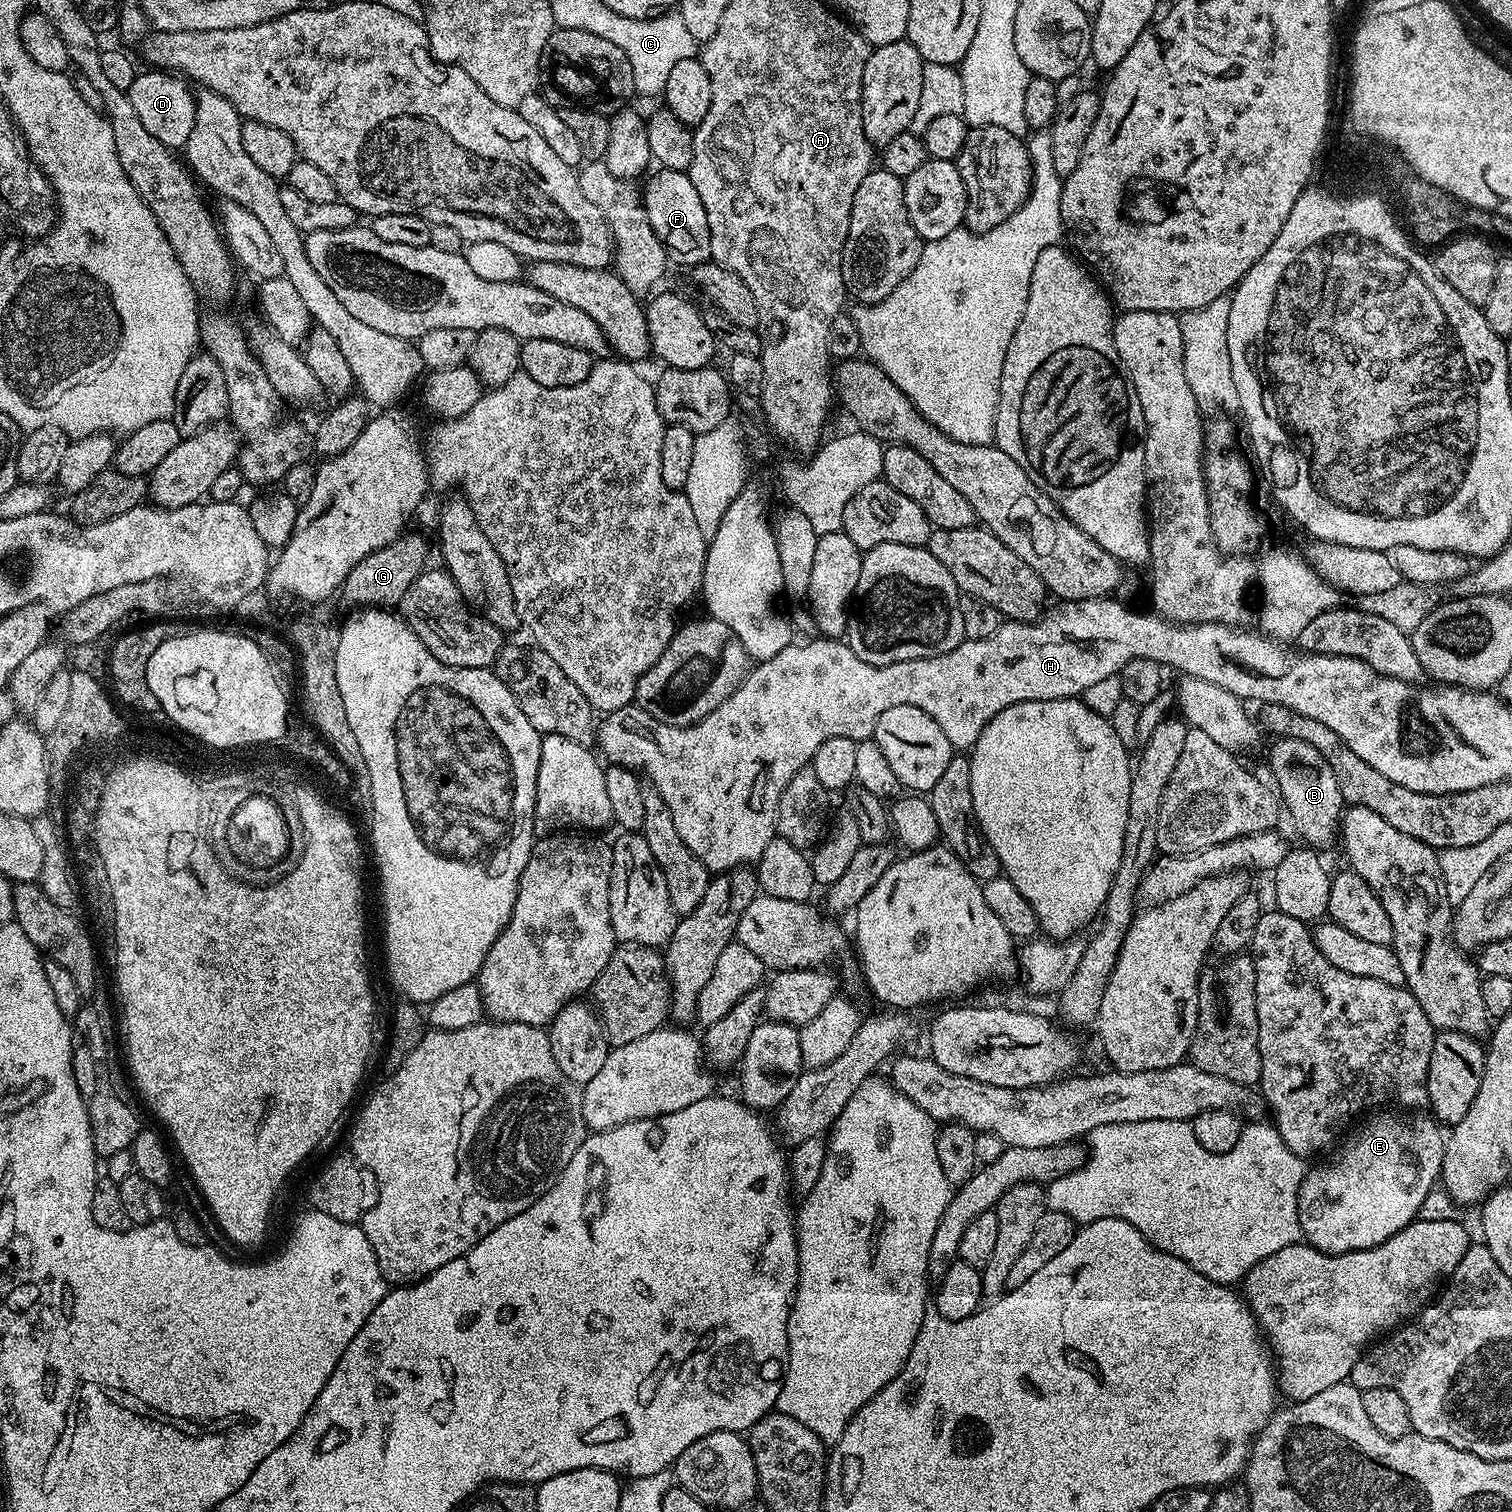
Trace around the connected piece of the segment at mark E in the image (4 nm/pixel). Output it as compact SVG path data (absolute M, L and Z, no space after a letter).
M1380 1110L1372 1115L1376 1114L1365 1124L1357 1123L1343 1137L1344 1145L1329 1160L1322 1161L1317 1168L1309 1167L1304 1173L1298 1194L1300 1231L1303 1239L1319 1252L1342 1254L1366 1250L1386 1242L1421 1215L1420 1207L1423 1206L1424 1199L1431 1194L1435 1184L1437 1187L1440 1180L1446 1139L1441 1125L1431 1115L1420 1110L1411 1114Z

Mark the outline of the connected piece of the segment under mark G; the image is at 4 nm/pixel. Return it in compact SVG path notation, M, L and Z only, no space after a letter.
M401 534L394 542L382 546L382 550L374 550L374 554L368 554L362 562L358 562L358 566L354 566L354 570L350 570L342 589L342 597L349 604L349 609L371 606L388 610L399 605L402 594L410 590L414 578L425 571L424 559L428 556L427 542L420 536L408 535Z

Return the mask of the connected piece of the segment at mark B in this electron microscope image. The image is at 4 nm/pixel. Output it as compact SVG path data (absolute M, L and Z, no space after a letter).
M1278 736L1271 741L1268 748L1268 768L1276 779L1279 799L1283 811L1292 819L1296 832L1305 845L1317 850L1325 850L1338 840L1340 821L1346 811L1342 798L1342 790L1338 790L1338 778L1334 778L1334 770L1326 758L1310 742L1302 742L1302 738Z

